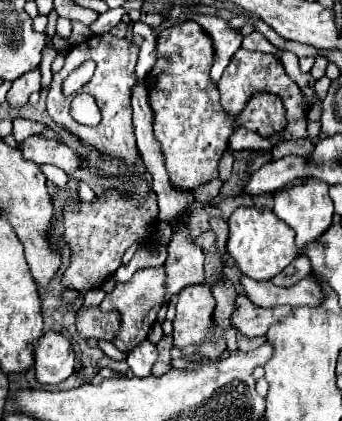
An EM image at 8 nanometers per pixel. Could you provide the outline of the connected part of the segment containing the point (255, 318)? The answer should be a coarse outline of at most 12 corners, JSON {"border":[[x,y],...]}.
{"border":[[243,294],[231,324],[249,338],[263,336],[285,308],[259,308]]}

